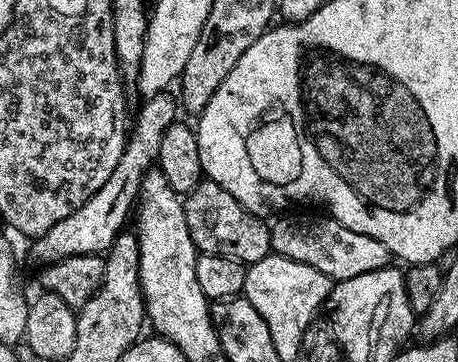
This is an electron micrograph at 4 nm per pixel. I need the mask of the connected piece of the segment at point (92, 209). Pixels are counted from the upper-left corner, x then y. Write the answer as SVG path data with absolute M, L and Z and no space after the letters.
M164 91L146 98L135 119L135 125L130 128L129 138L126 140L123 149L123 157L119 157L119 165L115 165L115 173L107 177L103 189L95 193L71 217L63 217L47 229L47 233L36 236L32 240L33 255L41 262L41 265L57 263L60 259L75 257L76 255L101 255L108 252L111 244L121 234L125 223L130 222L131 212L134 210L137 193L141 188L141 178L148 172L155 163L161 139L168 127L176 122L179 107L176 98L171 93Z

